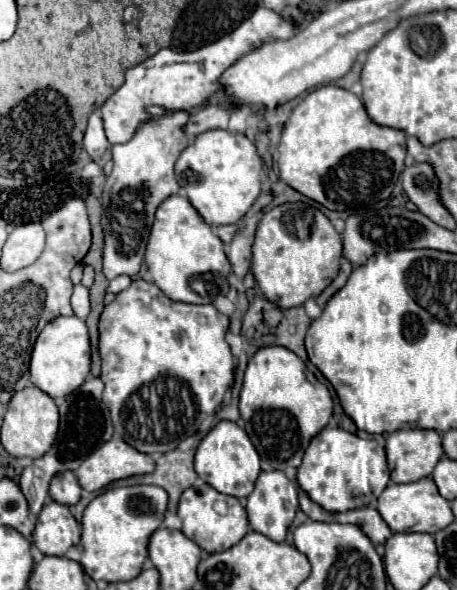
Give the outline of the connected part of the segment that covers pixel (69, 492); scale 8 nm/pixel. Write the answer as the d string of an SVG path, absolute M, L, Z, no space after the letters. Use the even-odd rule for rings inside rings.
M69 470L61 472L59 476L53 476L49 484L49 496L65 506L77 504L81 498L81 486L77 482L77 476Z

